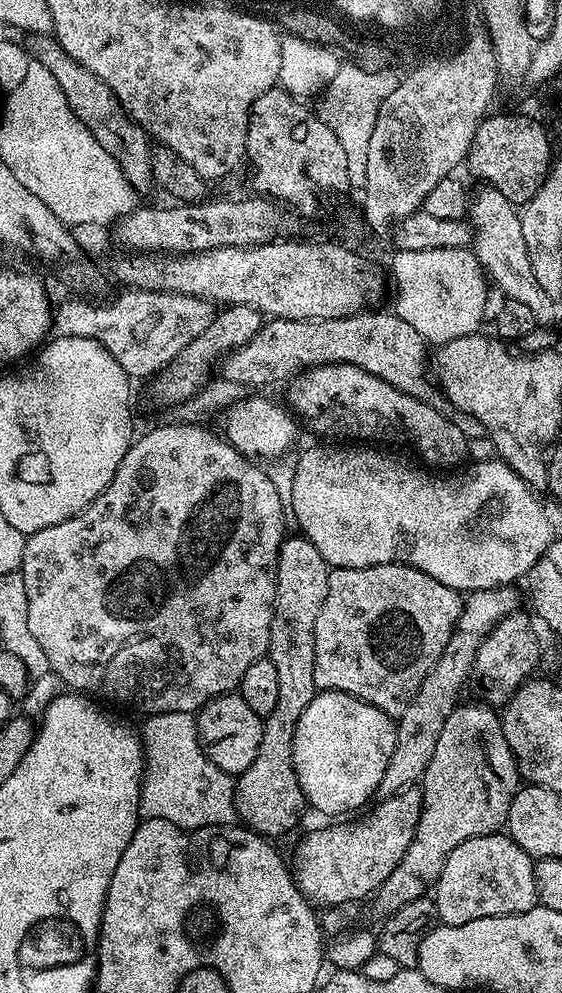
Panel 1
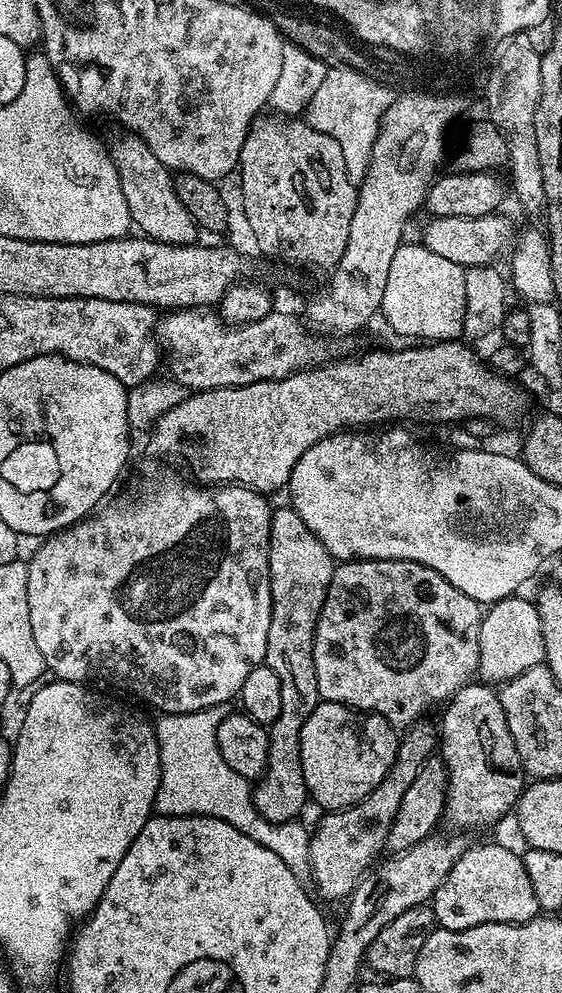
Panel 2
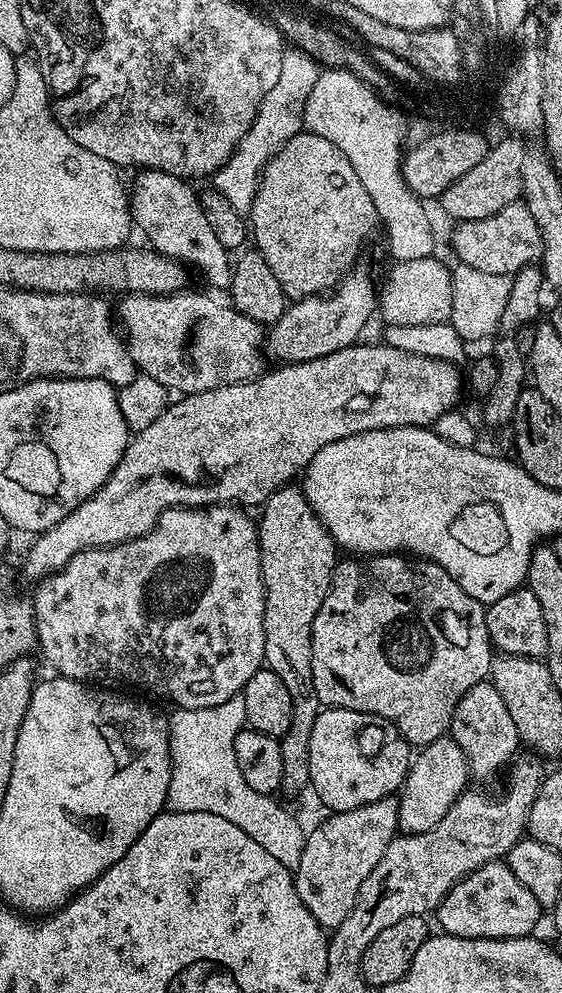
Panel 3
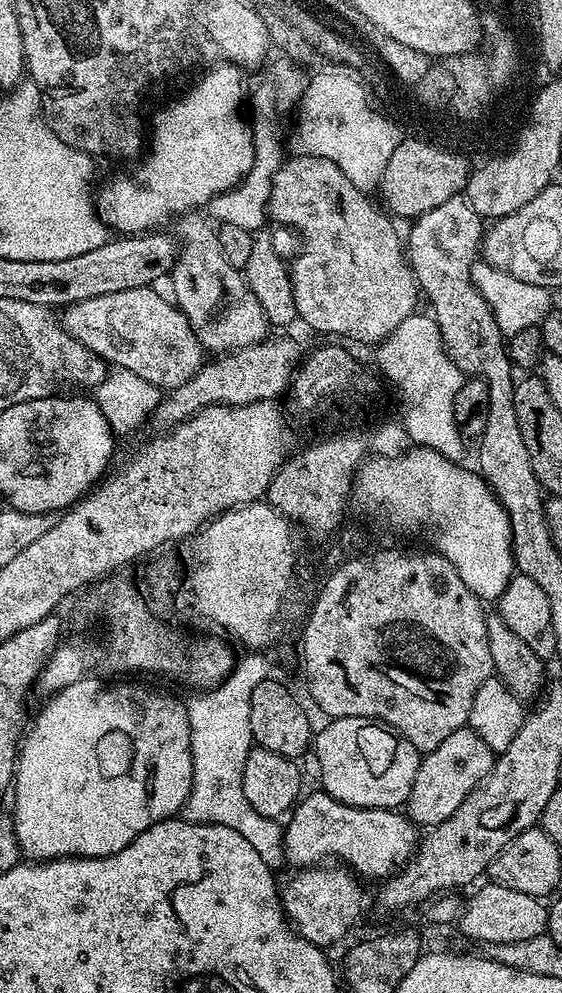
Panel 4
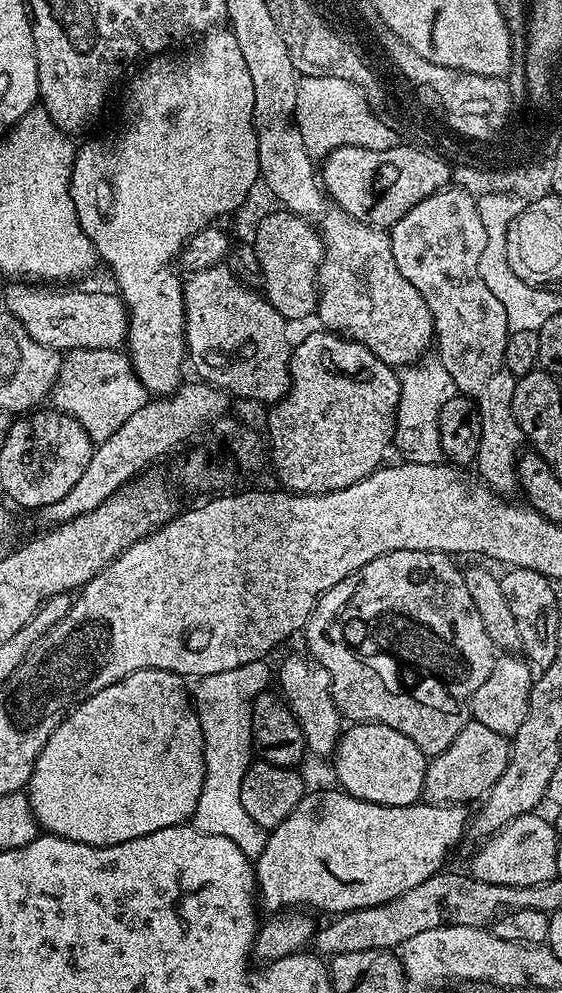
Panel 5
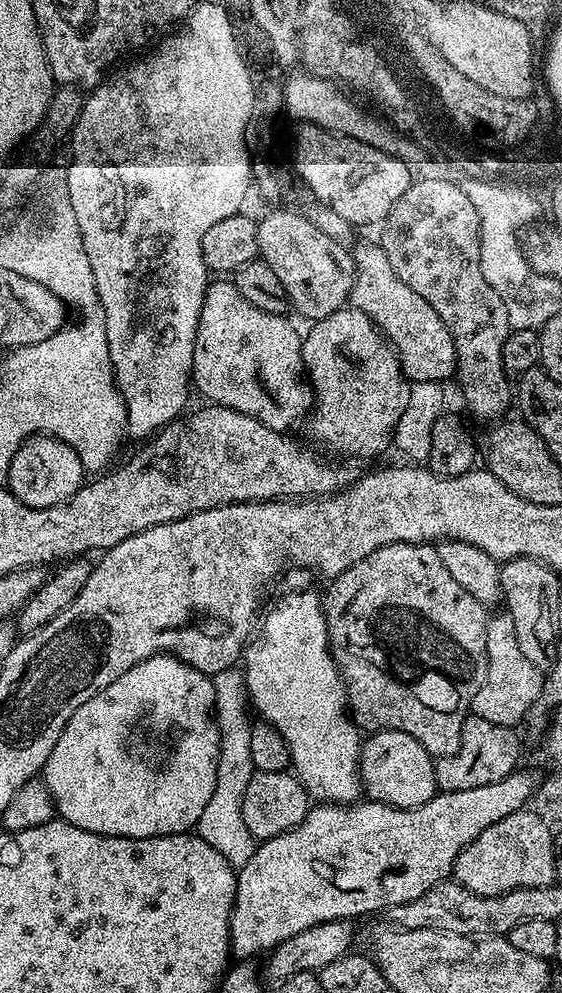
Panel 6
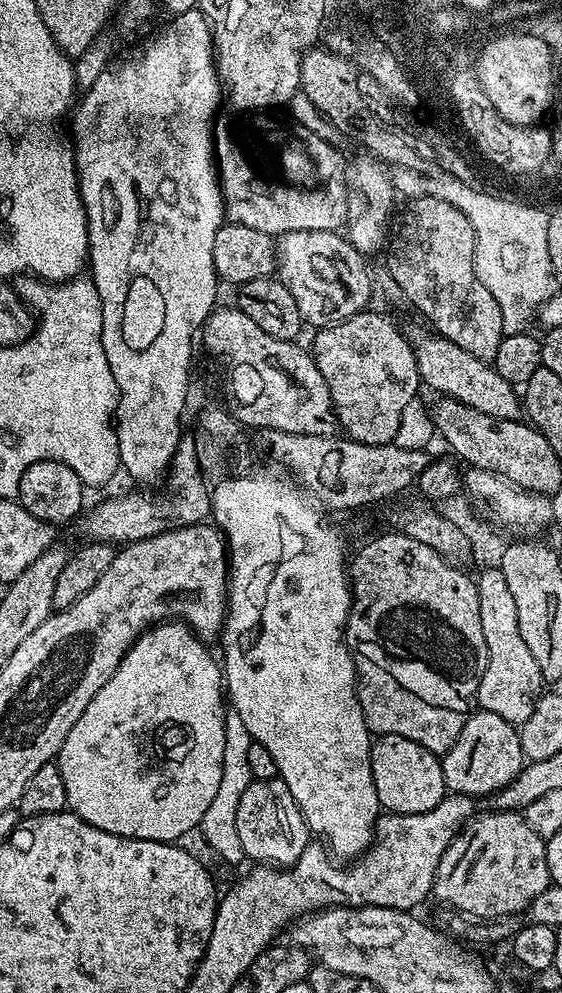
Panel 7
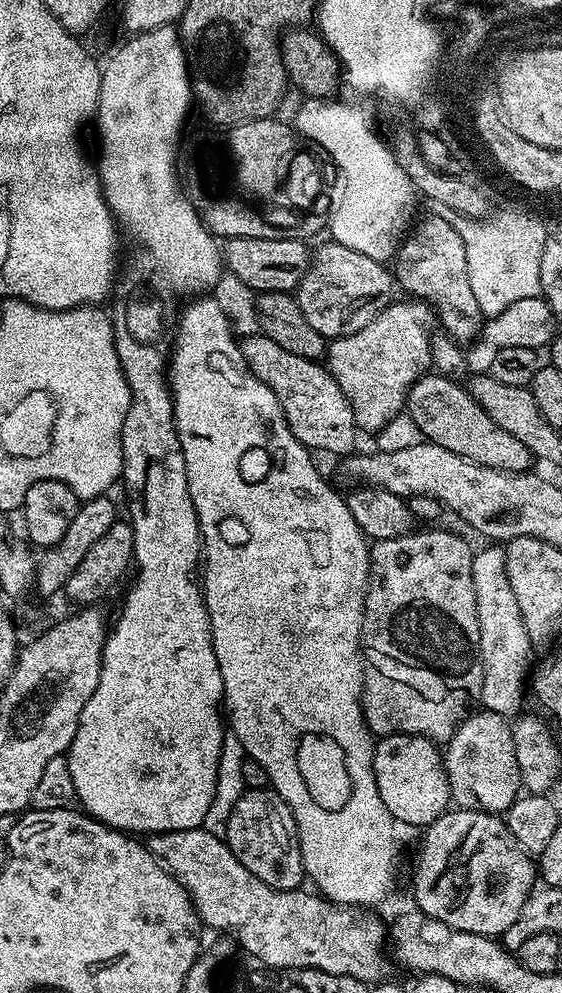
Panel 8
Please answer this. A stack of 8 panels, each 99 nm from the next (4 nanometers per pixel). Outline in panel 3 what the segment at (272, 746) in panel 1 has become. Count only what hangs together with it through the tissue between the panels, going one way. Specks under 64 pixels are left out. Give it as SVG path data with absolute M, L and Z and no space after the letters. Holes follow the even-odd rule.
M296 486L279 488L262 505L264 513L258 516L258 539L260 541L260 565L264 579L264 664L290 690L292 717L290 726L279 737L282 752L282 782L280 792L283 795L296 796L303 788L309 787L310 774L310 730L314 730L314 718L322 705L314 690L312 677L312 623L322 606L332 584L332 572L338 563L338 545L326 530L326 526L314 514L310 502L303 491Z

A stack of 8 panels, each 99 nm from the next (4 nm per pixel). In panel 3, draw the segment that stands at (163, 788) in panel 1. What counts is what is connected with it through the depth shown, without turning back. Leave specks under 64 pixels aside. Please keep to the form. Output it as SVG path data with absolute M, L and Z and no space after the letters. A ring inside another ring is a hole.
M243 695L230 698L218 706L177 707L174 712L173 716L167 717L172 759L167 807L173 812L218 814L218 818L226 818L226 822L234 822L238 830L250 834L250 838L254 838L254 842L258 842L262 850L267 850L271 856L278 858L282 866L295 870L298 862L302 862L306 828L296 821L294 813L284 812L283 806L276 801L276 798L258 794L258 790L254 790L246 783L246 778L242 778L242 770L238 770L238 757L234 754L234 738L246 727L246 702Z

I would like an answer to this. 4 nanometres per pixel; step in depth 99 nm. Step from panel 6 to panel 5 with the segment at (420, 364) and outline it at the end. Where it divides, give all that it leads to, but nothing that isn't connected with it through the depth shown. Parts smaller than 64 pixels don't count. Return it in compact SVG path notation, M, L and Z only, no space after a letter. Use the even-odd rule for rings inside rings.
M337 206L327 209L318 224L324 241L324 257L320 263L318 277L318 299L315 315L325 329L350 340L357 340L366 350L373 352L382 362L393 366L407 366L417 358L423 357L427 348L434 344L432 315L418 290L402 278L398 266L394 262L391 235L383 228L375 228L366 222L360 222Z

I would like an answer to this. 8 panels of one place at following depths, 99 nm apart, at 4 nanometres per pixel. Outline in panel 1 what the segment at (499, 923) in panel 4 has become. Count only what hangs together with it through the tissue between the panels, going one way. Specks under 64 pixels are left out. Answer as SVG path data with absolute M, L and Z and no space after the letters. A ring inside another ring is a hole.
M492 832L488 836L475 836L462 842L462 846L454 846L450 858L446 858L446 866L442 866L442 874L434 885L434 899L440 915L439 923L450 926L462 926L466 922L474 922L474 918L498 918L510 914L522 914L537 907L538 904L534 861L507 834Z

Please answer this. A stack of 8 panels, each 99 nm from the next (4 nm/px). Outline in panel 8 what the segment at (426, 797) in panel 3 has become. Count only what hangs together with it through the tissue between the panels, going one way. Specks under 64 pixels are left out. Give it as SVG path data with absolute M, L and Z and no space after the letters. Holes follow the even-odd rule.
M487 710L473 712L462 722L462 726L458 726L452 739L447 741L443 757L444 768L448 771L448 785L452 791L451 803L456 808L504 814L521 795L512 724L505 717Z

